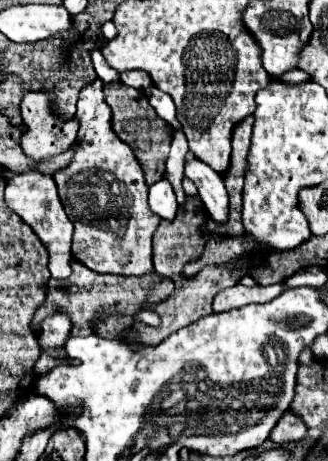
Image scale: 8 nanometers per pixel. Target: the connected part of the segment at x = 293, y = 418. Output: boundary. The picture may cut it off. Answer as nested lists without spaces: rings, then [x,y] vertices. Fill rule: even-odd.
[[[284,415],[284,419],[280,419],[280,425],[274,427],[272,431],[272,441],[286,445],[286,443],[298,443],[308,435],[308,427],[306,423],[298,417],[298,415]]]

